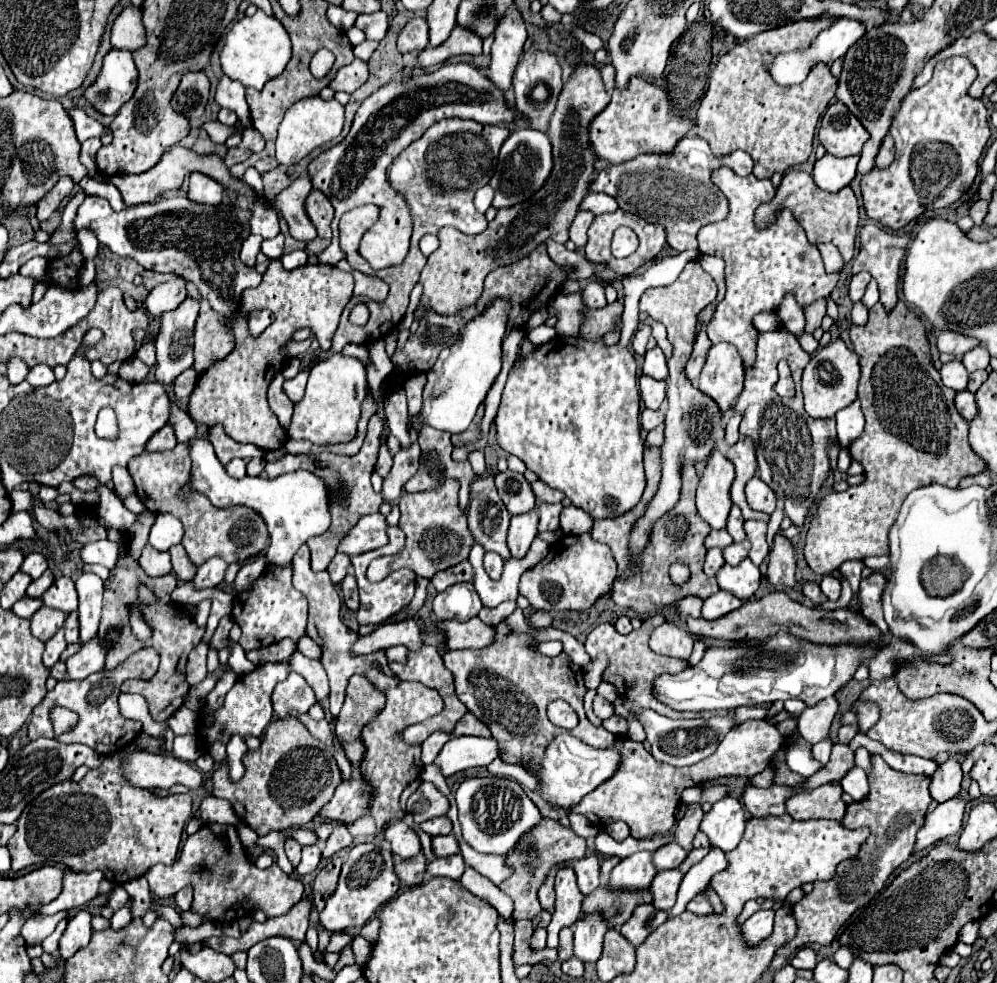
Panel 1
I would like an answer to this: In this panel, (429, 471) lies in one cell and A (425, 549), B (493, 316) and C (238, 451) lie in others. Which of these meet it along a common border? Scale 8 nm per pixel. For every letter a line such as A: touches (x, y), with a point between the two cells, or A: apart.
A: touches (440, 486)
B: touches (436, 428)
C: apart

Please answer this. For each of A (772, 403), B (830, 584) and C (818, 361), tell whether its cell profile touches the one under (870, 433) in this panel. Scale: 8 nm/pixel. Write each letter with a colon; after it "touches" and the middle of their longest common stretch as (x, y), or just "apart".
A: touches (815, 510)
B: touches (828, 574)
C: touches (860, 372)

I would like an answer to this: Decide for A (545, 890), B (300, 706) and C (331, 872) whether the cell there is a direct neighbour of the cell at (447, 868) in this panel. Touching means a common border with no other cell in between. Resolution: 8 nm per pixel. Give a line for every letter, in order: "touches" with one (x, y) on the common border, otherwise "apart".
A: apart
B: apart
C: apart

